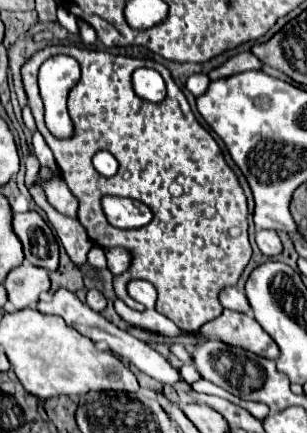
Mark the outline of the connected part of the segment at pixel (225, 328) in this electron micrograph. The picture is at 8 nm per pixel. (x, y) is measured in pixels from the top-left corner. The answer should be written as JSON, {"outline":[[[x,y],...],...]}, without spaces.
{"outline":[[[225,309],[219,319],[209,321],[199,329],[201,337],[219,337],[223,343],[231,343],[237,347],[243,347],[255,355],[261,355],[265,359],[277,359],[279,347],[275,341],[263,331],[263,327],[245,313],[237,313],[231,309]]]}

